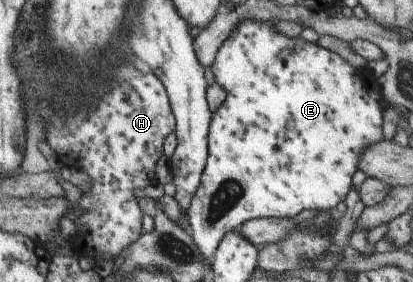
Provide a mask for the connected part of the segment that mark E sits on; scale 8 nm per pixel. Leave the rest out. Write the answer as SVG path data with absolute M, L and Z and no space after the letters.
M244 18L237 23L231 34L224 40L216 52L212 73L226 91L224 103L211 115L208 134L208 157L199 190L194 194L190 207L187 209L190 234L201 254L212 263L214 252L227 231L234 230L254 218L290 218L301 211L328 211L345 201L352 187L352 175L359 170L359 163L367 148L374 146L383 139L383 111L388 101L381 91L377 79L372 78L367 70L352 67L340 55L322 47L316 42L308 42L301 36L289 37L274 28L274 20L249 20Z

